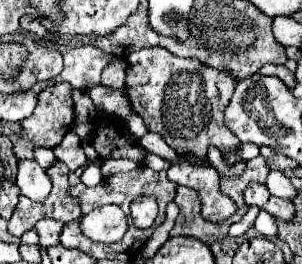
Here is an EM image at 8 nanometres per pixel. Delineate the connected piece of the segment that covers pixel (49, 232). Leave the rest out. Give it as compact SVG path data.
M41 219L37 225L35 225L39 237L41 237L41 247L51 247L51 245L57 245L59 243L59 235L61 235L61 229L63 229L63 223L61 221L55 221L55 219Z

